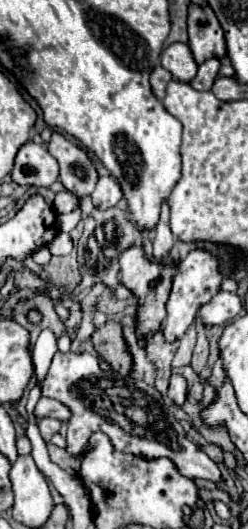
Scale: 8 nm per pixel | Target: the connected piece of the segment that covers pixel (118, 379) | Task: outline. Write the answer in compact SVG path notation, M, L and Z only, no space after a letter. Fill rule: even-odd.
M56 353L48 375L42 382L42 396L57 398L70 408L72 416L68 421L66 450L72 455L80 455L88 437L94 431L102 431L110 437L118 451L140 455L146 459L168 457L176 463L178 471L190 479L210 479L220 481L218 465L208 459L204 451L198 449L194 441L184 437L182 425L174 419L172 409L166 409L160 391L132 377L122 377L116 371L102 371L98 357L90 353Z

